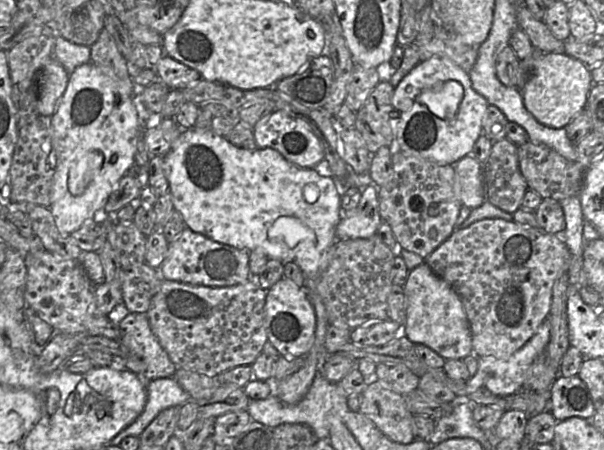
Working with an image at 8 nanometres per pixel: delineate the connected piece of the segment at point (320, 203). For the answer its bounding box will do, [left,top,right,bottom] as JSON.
[164,128,342,404]

